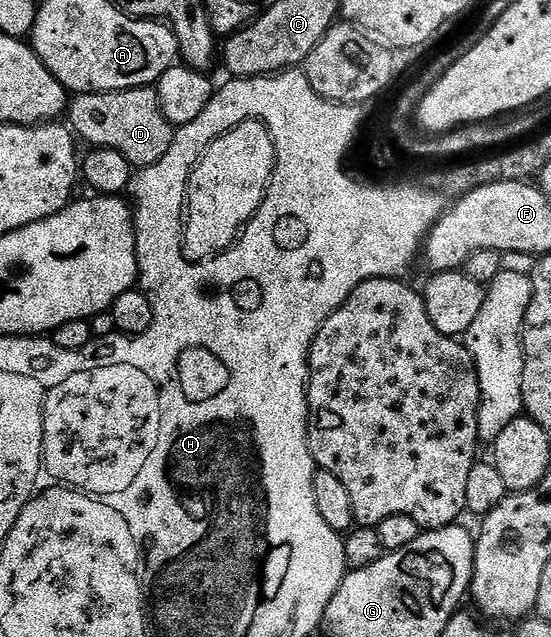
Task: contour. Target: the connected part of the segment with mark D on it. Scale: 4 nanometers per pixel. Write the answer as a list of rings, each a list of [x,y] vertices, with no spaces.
[[[153,88],[78,94],[68,103],[67,122],[82,143],[90,142],[88,145],[98,150],[119,152],[135,168],[155,165],[163,160],[163,156],[167,156],[167,148],[171,148],[175,129],[167,116],[163,116]]]

